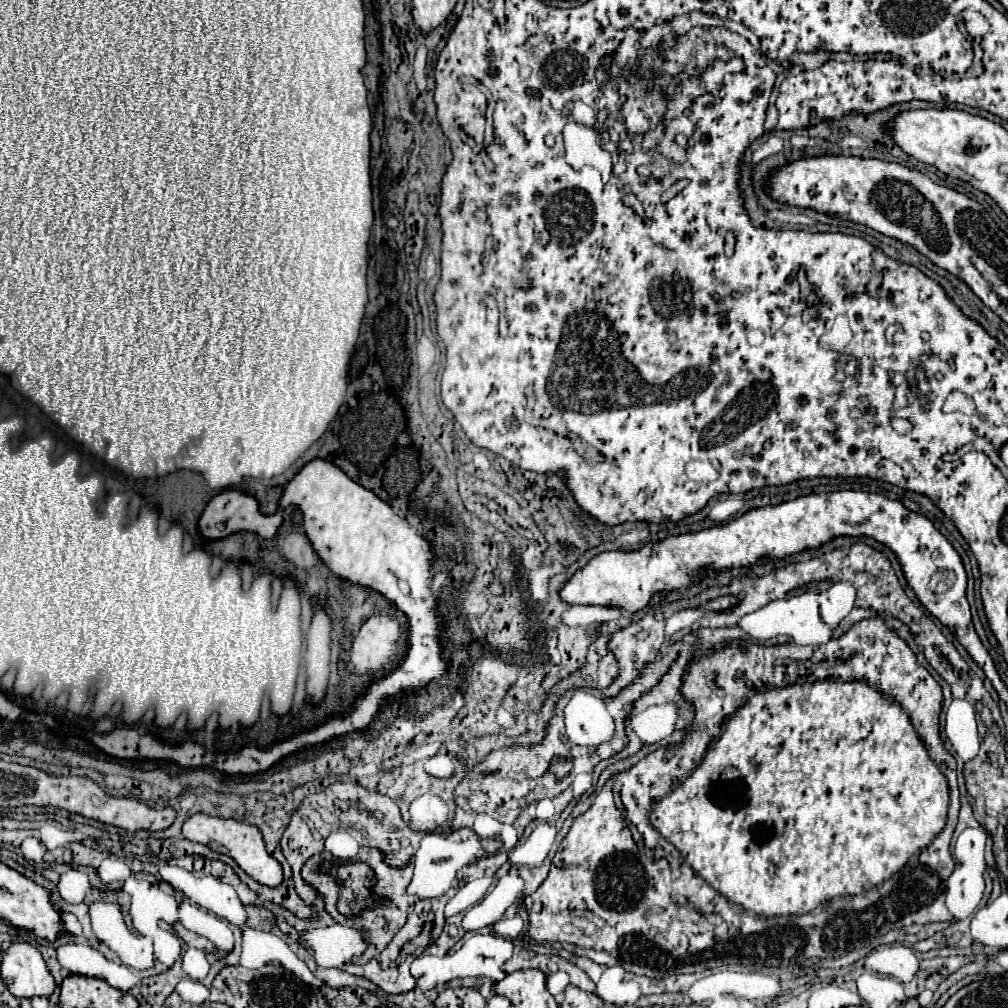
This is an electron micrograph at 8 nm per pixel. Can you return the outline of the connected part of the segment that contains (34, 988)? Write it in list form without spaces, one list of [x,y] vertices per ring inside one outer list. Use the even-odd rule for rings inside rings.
[[[15,942],[3,952],[1,978],[17,998],[51,996],[55,990],[55,978],[45,966],[41,952],[27,942]]]

